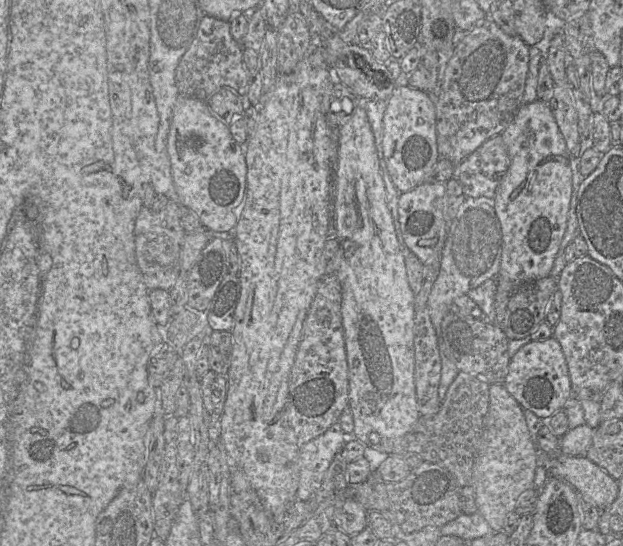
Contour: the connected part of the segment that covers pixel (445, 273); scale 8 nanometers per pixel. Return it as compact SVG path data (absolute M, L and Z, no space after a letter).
M467 198L459 207L456 216L447 220L445 240L439 260L439 274L428 297L427 309L438 337L438 347L442 364L439 397L442 401L450 384L458 373L458 368L445 355L445 343L439 332L444 316L449 312L451 302L466 295L485 281L496 278L501 265L502 230L492 198Z

